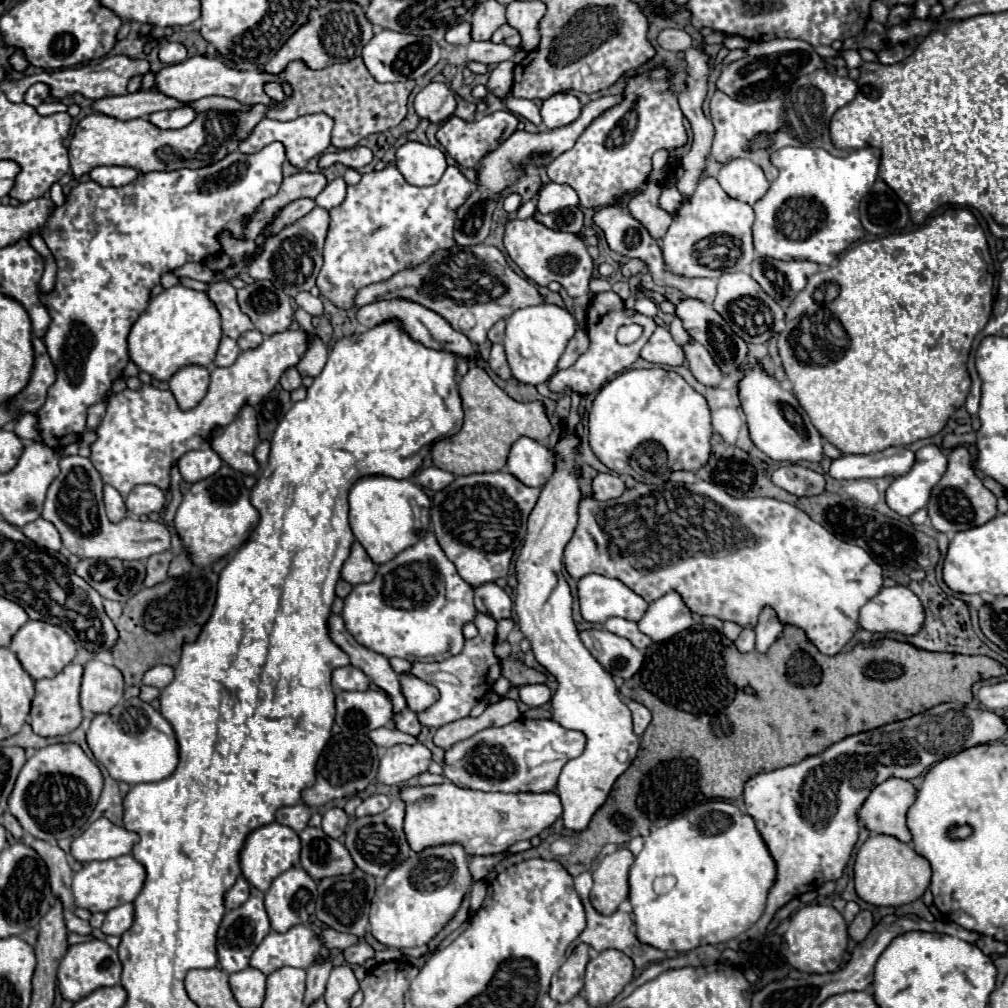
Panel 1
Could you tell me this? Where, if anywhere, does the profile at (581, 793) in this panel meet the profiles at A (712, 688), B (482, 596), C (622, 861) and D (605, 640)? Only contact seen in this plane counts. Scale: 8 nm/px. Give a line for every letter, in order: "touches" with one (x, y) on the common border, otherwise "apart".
A: touches (611, 788)
B: touches (513, 609)
C: apart
D: touches (595, 658)

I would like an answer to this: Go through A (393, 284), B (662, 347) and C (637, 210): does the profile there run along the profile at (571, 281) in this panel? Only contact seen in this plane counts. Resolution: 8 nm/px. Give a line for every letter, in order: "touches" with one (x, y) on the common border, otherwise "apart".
A: touches (531, 281)
B: apart
C: apart

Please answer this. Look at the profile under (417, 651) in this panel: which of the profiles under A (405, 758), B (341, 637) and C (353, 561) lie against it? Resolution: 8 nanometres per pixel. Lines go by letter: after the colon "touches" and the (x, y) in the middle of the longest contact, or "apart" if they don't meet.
A: apart
B: touches (357, 641)
C: touches (368, 581)

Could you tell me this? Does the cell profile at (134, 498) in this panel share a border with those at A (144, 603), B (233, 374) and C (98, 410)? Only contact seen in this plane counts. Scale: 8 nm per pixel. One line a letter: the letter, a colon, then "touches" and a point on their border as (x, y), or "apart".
A: apart
B: touches (147, 483)
C: apart

